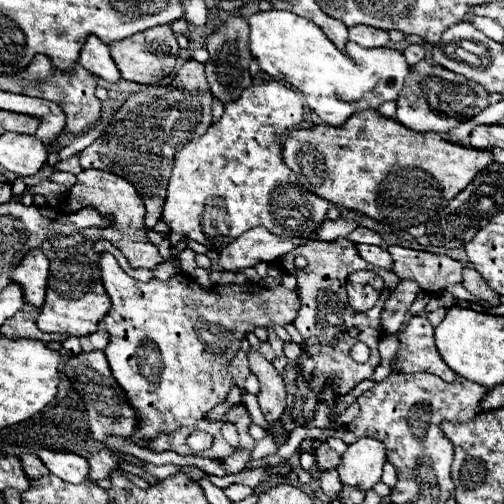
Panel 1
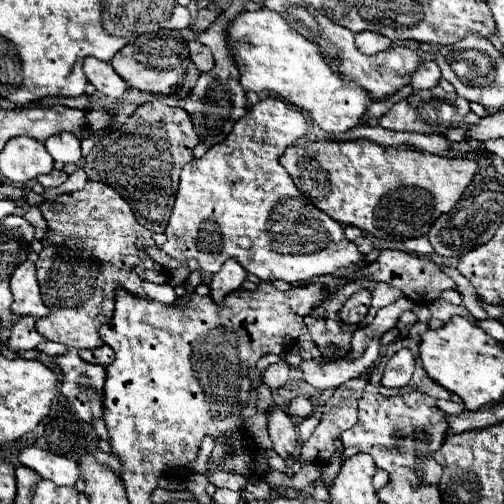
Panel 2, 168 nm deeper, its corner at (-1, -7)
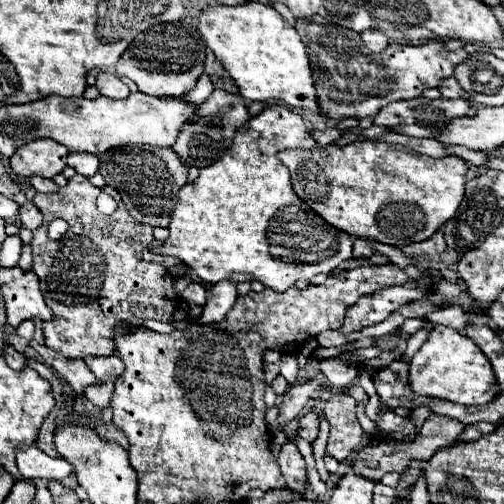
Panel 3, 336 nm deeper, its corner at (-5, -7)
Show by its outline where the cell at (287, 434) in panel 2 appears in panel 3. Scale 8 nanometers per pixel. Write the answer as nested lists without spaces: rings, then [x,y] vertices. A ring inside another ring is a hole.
[[[287,441],[281,447],[279,465],[281,465],[281,473],[287,481],[287,489],[303,495],[307,491],[307,473],[305,473],[305,461],[303,461],[301,453],[297,451],[297,445]]]

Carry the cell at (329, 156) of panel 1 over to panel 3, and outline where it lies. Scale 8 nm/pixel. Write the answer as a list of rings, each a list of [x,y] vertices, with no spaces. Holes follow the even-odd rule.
[[[355,141],[345,147],[327,145],[315,149],[285,149],[279,151],[277,157],[291,173],[291,185],[297,197],[305,201],[329,225],[345,231],[347,235],[367,241],[379,241],[393,247],[427,241],[443,223],[455,217],[459,203],[463,201],[469,169],[469,163],[459,157],[433,159],[413,153],[407,147],[381,141]]]

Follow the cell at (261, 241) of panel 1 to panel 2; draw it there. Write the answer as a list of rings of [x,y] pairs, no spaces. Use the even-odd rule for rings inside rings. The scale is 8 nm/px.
[[[227,259],[223,263],[221,271],[217,271],[217,275],[213,275],[213,279],[211,279],[209,287],[211,287],[213,299],[217,303],[221,303],[223,295],[239,289],[245,279],[247,279],[245,267],[241,267],[241,263],[237,263],[237,259]]]

